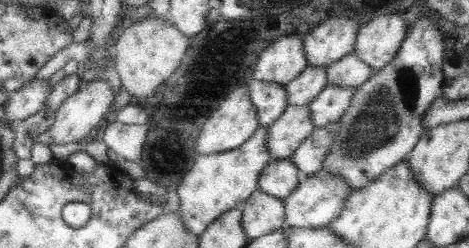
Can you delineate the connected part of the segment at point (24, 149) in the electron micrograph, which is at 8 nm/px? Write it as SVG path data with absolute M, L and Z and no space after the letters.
M44 107L38 114L22 121L16 128L16 150L21 159L32 158L32 148L36 144L36 138L49 132L57 119L57 112Z

